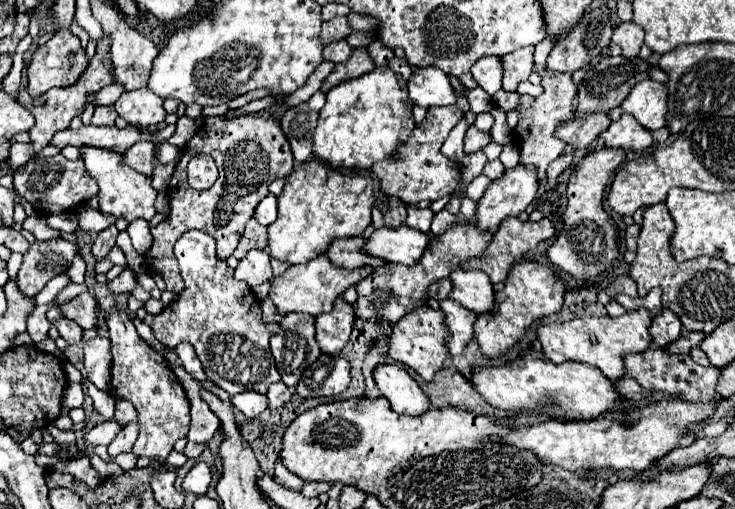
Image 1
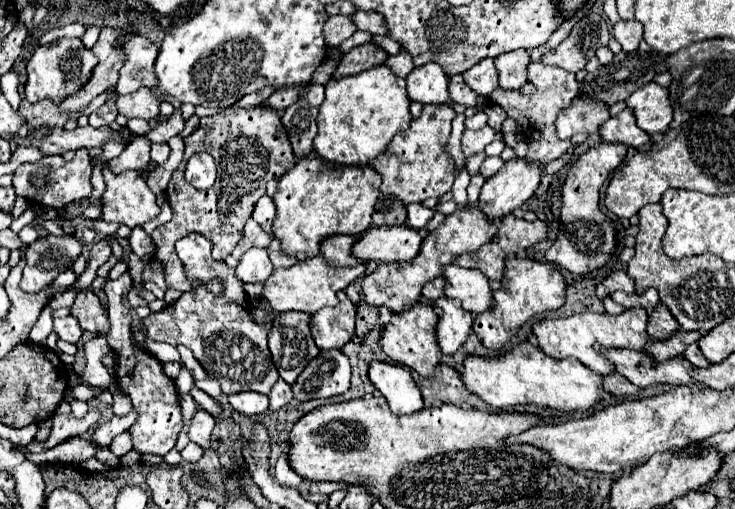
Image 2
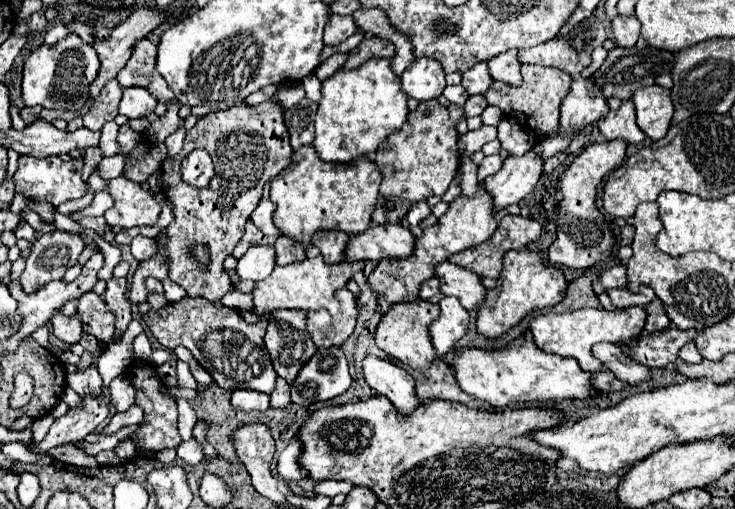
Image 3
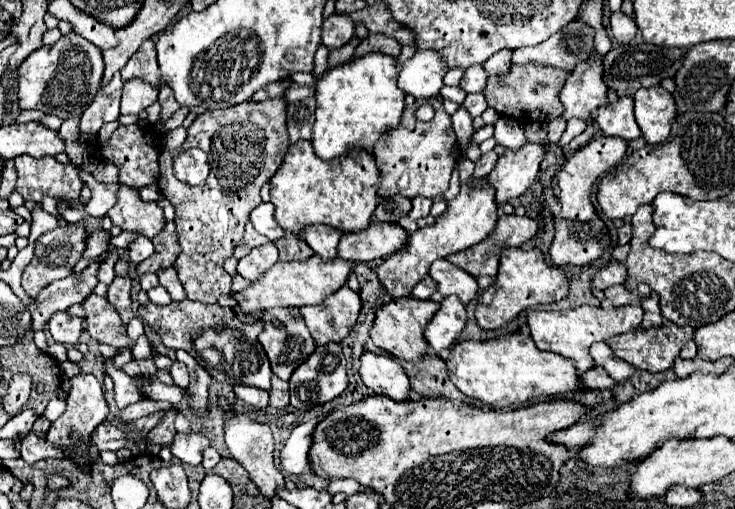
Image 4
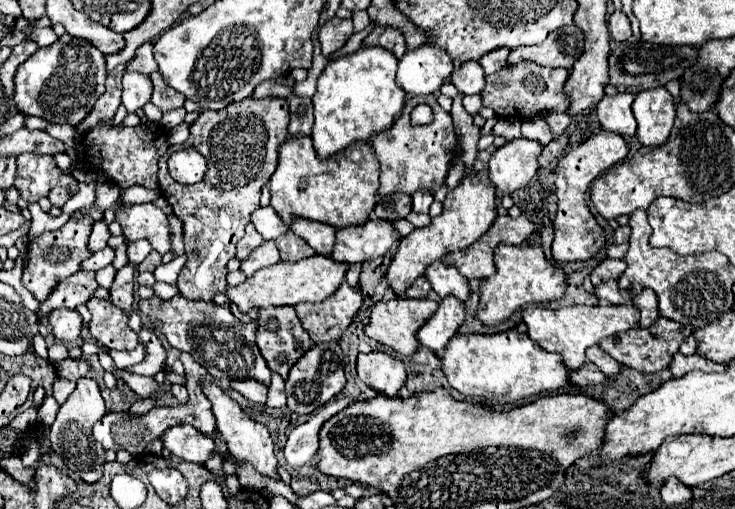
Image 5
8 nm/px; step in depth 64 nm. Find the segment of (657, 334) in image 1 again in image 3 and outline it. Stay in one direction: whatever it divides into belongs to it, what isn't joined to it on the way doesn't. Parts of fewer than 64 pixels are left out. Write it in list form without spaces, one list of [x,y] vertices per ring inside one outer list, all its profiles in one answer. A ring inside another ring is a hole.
[[[654,298],[652,304],[648,304],[646,312],[648,312],[646,332],[656,334],[656,332],[664,332],[666,328],[670,328],[670,318],[668,318],[668,314],[664,310],[664,304],[660,304],[658,298]]]

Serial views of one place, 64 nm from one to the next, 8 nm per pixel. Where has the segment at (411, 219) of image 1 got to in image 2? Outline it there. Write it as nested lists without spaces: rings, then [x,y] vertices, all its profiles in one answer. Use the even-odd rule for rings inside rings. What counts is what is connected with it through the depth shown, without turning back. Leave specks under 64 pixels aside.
[[[410,204],[410,206],[406,206],[406,208],[408,208],[408,220],[406,220],[406,224],[412,226],[414,230],[424,232],[426,224],[428,224],[428,222],[432,220],[432,216],[434,216],[434,210],[432,210],[432,208],[424,208],[422,204]]]

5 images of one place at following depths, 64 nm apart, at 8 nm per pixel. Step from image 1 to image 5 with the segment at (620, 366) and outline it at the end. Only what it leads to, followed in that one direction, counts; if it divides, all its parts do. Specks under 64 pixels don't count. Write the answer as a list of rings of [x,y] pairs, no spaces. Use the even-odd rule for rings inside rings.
[[[622,304],[622,306],[568,306],[560,310],[546,310],[546,308],[536,308],[528,306],[522,312],[522,318],[528,326],[528,336],[544,350],[548,352],[558,352],[568,364],[570,370],[578,370],[586,364],[586,348],[594,346],[596,340],[604,340],[612,334],[626,332],[630,328],[638,326],[640,320],[640,310],[632,304]]]

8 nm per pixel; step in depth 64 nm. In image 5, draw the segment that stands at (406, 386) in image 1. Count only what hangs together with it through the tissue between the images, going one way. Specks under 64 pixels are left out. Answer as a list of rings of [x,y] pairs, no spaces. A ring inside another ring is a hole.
[[[386,352],[358,354],[356,372],[366,386],[386,396],[400,396],[406,384],[404,364]]]

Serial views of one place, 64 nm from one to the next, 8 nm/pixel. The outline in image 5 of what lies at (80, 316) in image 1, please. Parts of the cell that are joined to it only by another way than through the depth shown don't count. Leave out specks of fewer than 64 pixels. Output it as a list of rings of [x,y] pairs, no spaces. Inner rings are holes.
[[[90,298],[86,302],[92,322],[90,322],[90,334],[106,348],[114,350],[134,350],[138,344],[138,336],[128,328],[128,318],[124,318],[124,312],[116,308],[110,300],[102,298]]]

